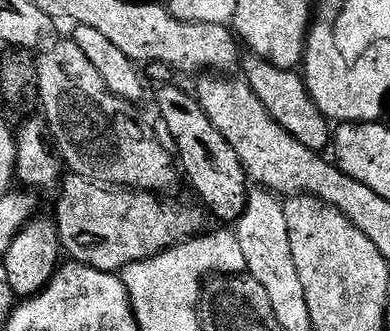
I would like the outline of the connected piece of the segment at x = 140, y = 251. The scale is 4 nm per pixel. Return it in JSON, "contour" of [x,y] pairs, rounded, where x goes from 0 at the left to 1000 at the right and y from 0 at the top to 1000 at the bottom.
{"contour":[[[187,529],[156,538],[146,583],[149,622],[133,656],[149,683],[162,755],[182,764],[197,798],[254,813],[262,825],[303,825],[338,795],[397,776],[444,740],[464,740],[531,701],[533,644],[508,613],[426,607],[436,601],[418,601],[400,583],[274,565]]]}

